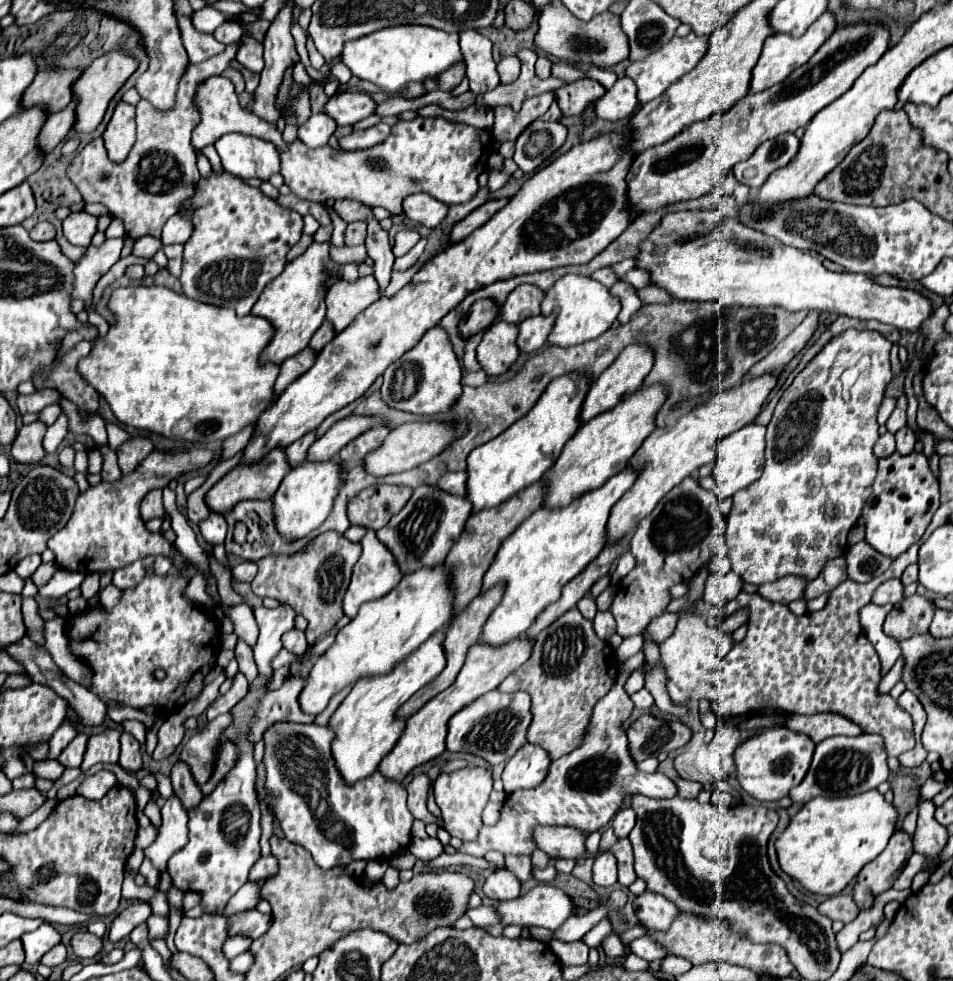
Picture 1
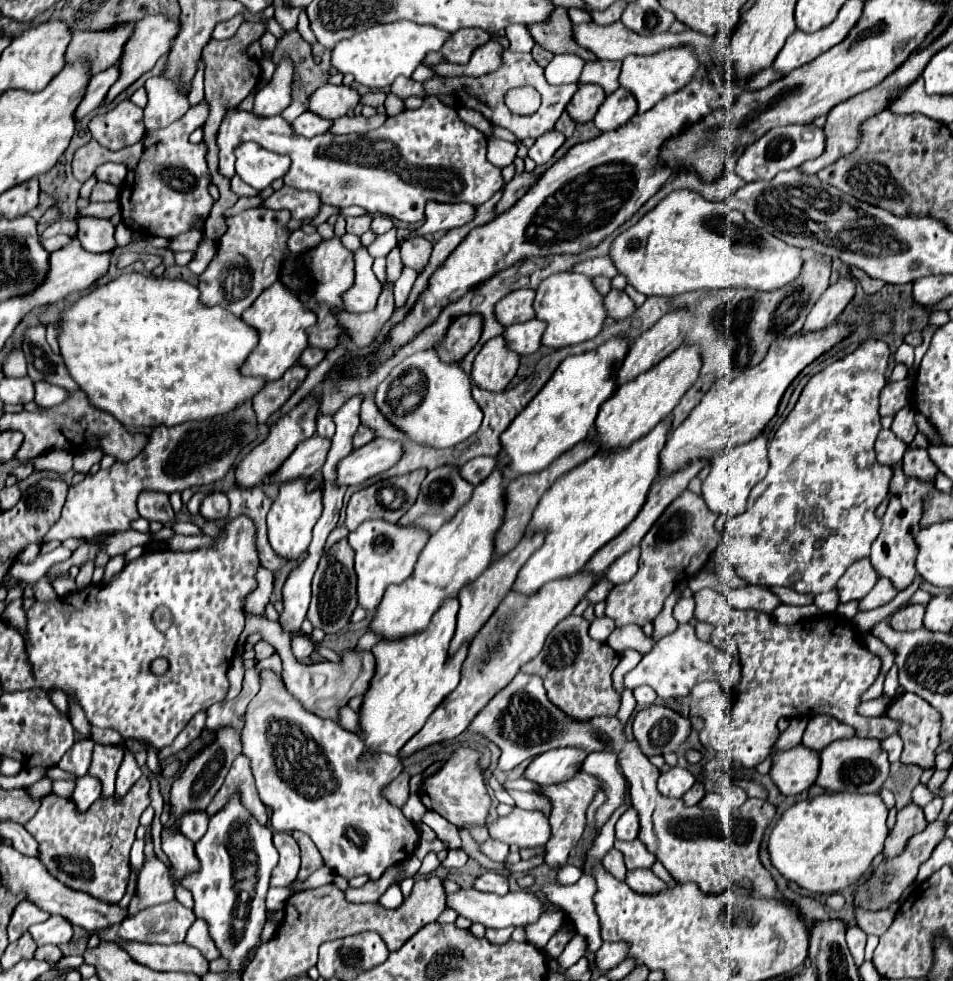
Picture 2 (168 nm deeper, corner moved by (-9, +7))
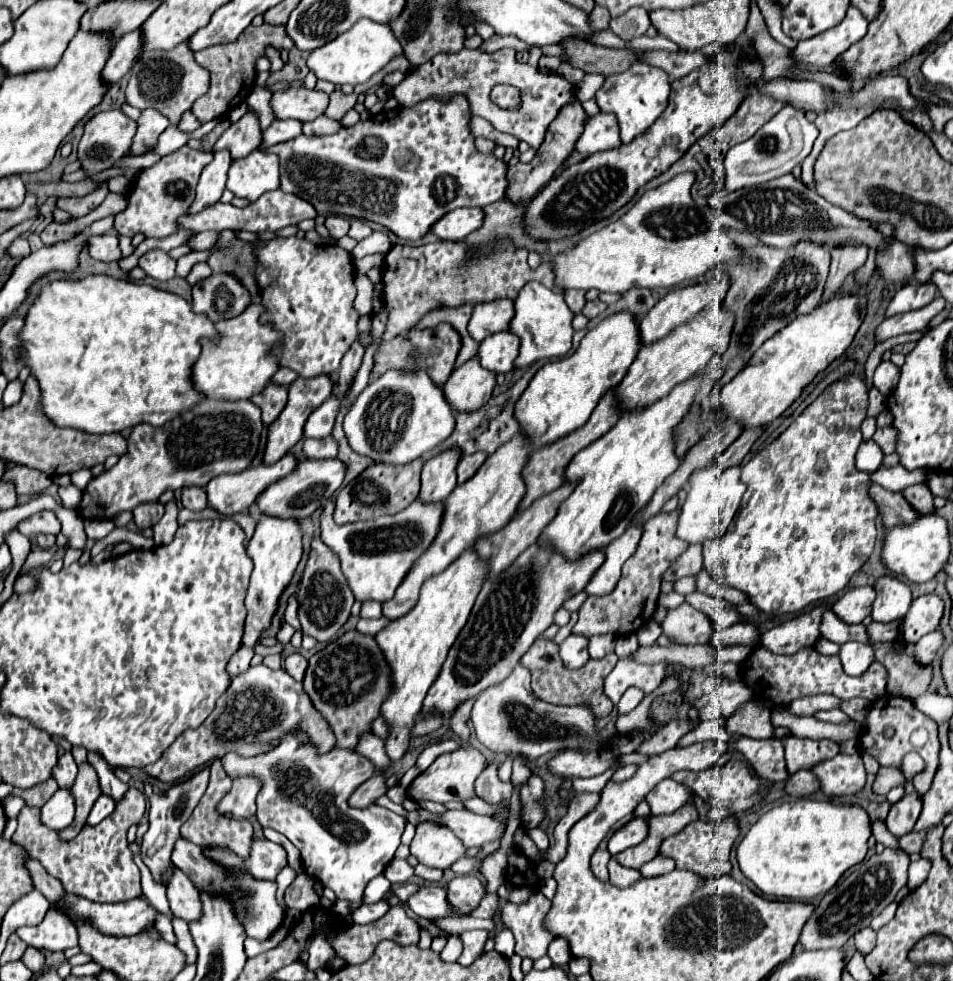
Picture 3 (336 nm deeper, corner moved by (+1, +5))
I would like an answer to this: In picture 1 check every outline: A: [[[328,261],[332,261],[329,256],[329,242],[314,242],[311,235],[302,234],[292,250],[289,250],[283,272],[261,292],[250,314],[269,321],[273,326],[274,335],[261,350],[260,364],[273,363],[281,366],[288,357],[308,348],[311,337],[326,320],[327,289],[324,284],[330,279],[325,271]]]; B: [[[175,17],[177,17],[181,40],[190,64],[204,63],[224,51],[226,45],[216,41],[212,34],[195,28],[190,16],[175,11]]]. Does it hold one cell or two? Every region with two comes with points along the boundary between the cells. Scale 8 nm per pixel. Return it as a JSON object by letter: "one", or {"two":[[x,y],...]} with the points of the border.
{"A":{"two":[[313,241],[299,256],[286,263]]},"B":"one"}

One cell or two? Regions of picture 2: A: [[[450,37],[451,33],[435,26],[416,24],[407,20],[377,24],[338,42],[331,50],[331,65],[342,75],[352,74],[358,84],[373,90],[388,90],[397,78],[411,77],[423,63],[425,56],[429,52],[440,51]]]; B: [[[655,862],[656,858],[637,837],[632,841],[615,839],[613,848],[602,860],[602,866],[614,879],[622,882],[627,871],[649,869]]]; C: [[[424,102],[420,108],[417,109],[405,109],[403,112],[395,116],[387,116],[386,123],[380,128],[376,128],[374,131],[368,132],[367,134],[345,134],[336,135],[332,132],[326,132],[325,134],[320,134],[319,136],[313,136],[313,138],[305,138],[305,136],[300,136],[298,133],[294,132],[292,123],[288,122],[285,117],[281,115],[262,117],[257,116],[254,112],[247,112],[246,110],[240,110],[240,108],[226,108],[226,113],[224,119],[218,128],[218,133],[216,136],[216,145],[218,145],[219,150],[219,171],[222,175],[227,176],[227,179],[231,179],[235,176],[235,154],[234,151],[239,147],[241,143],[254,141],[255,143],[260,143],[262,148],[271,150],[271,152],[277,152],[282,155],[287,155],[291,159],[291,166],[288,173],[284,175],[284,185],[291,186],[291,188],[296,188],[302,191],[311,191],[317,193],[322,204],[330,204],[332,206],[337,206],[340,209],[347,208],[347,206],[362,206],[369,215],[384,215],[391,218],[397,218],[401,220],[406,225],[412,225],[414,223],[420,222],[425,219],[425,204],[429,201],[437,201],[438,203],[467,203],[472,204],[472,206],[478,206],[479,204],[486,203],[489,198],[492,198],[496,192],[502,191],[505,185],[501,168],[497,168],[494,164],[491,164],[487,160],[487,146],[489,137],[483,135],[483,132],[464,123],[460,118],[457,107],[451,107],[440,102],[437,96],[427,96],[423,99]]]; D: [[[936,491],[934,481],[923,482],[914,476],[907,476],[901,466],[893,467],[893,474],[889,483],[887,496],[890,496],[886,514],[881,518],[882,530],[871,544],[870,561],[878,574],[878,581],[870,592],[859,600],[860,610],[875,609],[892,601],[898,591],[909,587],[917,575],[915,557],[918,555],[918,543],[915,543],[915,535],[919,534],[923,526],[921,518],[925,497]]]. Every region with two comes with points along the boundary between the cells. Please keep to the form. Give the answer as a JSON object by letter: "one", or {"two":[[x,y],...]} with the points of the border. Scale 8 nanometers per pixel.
{"A":"one","B":{"two":[[613,848],[616,848],[621,853],[627,870]]},"C":"one","D":{"two":[[878,577],[884,576],[899,590]]}}

